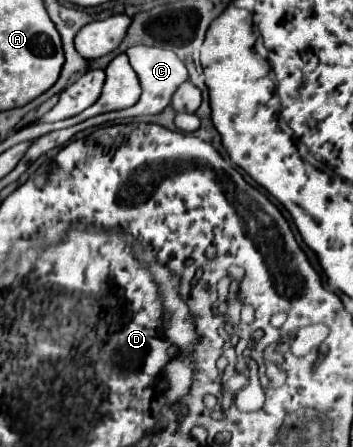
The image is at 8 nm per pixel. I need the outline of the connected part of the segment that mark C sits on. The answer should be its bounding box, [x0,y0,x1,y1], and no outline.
[129,45,189,117]

